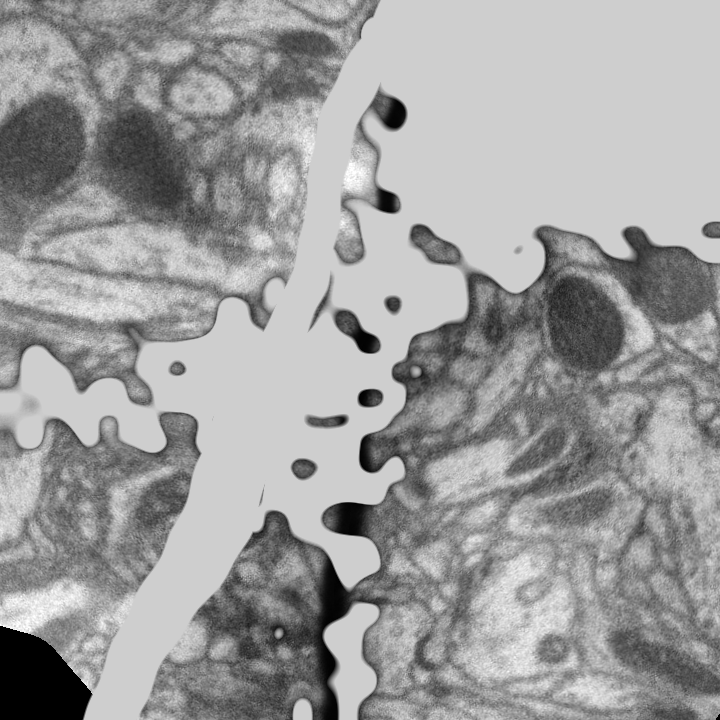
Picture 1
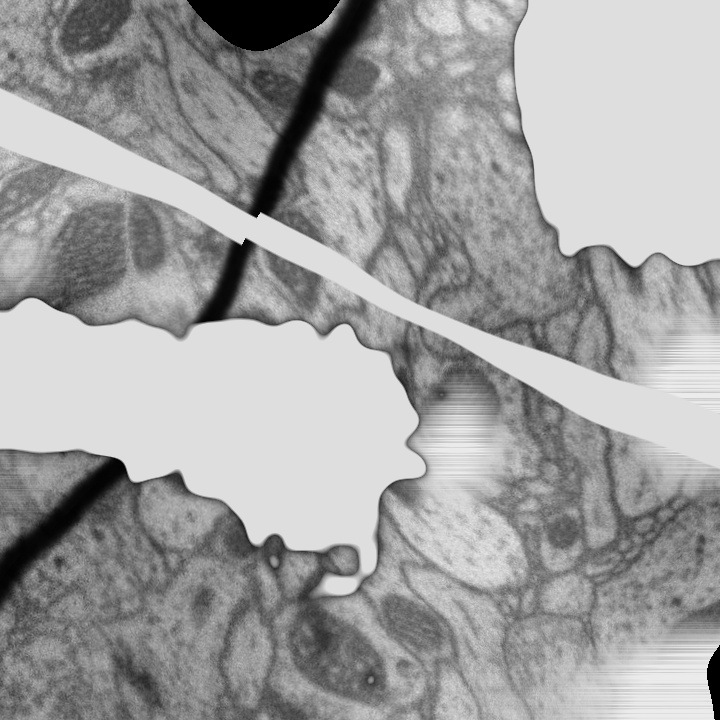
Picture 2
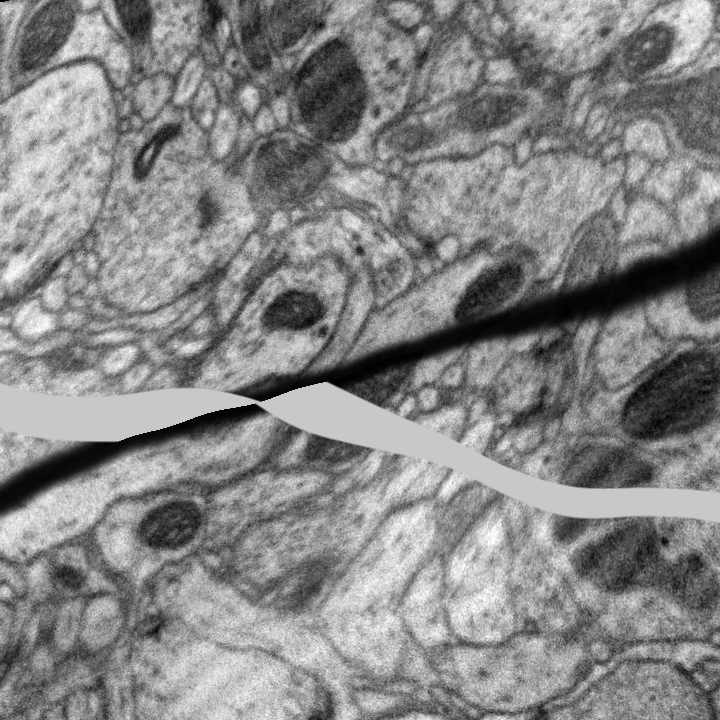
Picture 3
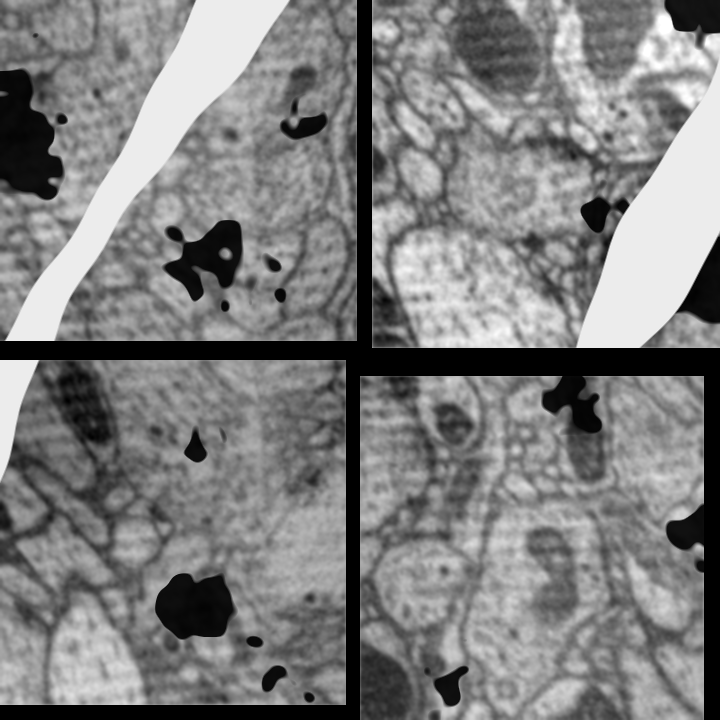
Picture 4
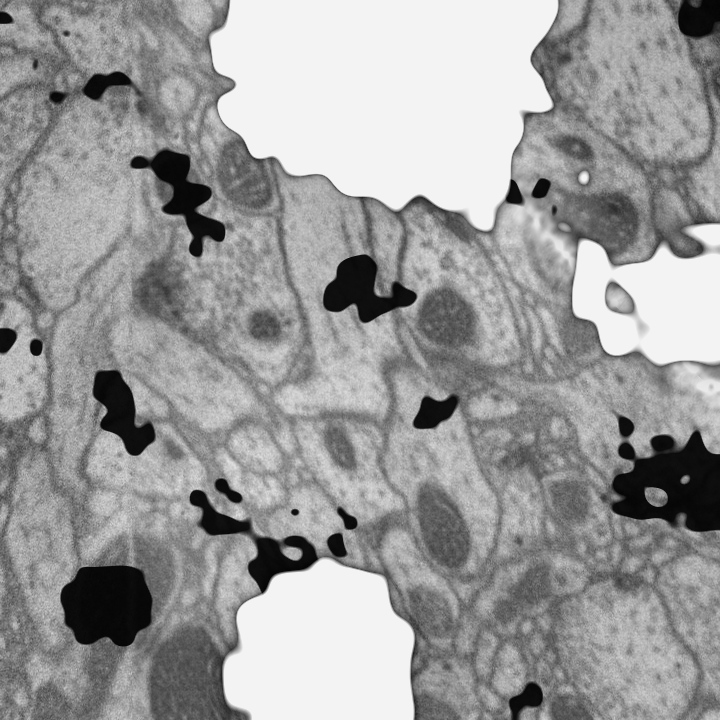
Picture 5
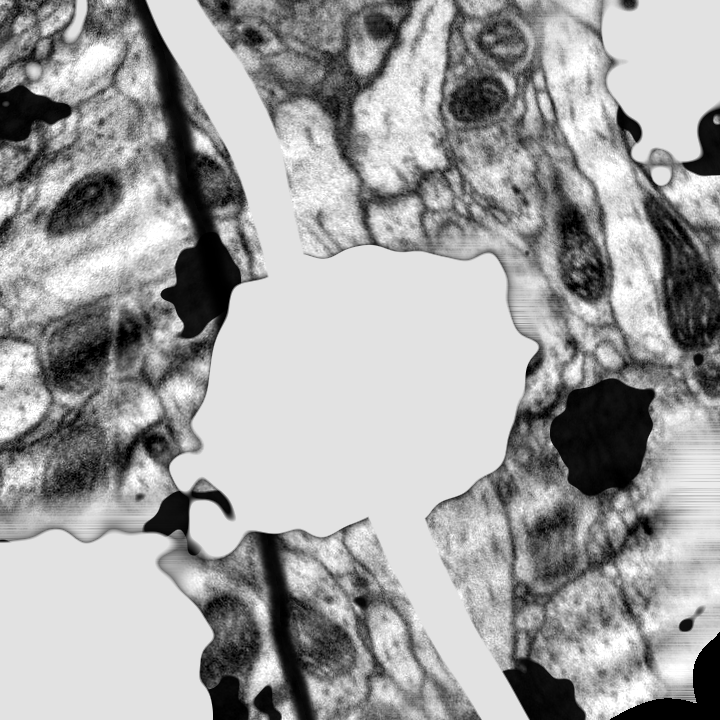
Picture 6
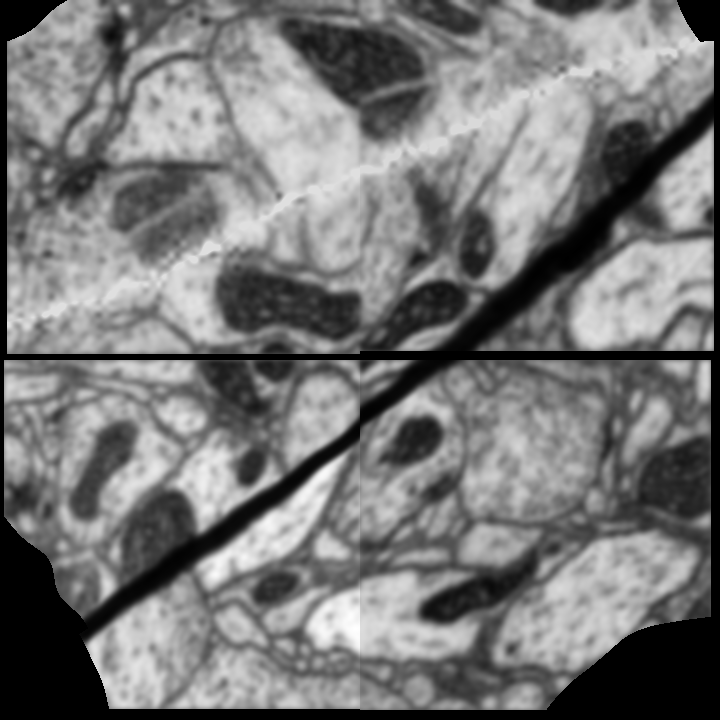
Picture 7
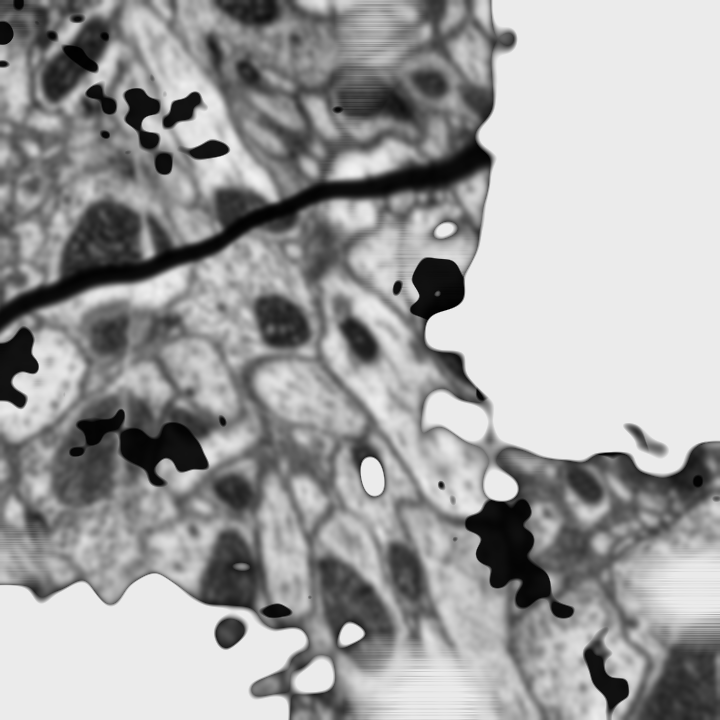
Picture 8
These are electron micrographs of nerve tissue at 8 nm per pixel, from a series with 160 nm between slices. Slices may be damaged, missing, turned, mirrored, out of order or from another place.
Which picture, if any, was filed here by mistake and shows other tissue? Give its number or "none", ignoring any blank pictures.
1

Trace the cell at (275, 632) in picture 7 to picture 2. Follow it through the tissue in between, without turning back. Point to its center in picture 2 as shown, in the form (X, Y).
(585, 440)

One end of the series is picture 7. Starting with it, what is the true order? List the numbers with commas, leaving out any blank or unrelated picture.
7, 2, 8, 6, 5, 3, 4

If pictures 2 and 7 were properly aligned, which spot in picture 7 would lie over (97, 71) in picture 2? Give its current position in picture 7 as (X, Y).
(506, 0)

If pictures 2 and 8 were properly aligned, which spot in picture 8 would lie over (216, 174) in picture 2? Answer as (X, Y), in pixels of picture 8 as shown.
(206, 215)

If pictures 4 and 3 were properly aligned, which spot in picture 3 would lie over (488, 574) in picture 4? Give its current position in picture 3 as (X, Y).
(484, 155)

